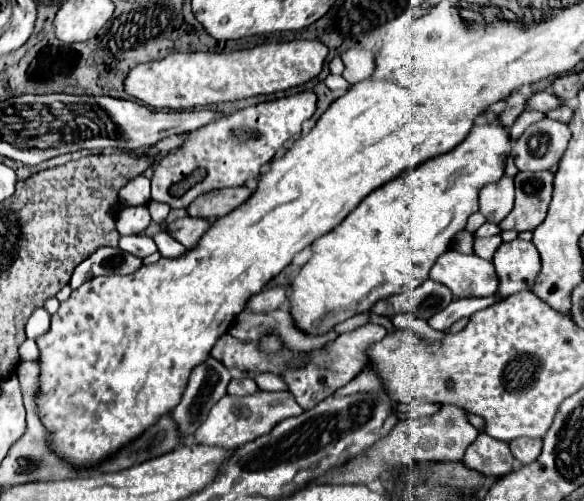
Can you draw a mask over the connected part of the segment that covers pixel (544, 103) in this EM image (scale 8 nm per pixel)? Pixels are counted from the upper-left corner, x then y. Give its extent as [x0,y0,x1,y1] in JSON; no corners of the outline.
[527,92,561,112]

